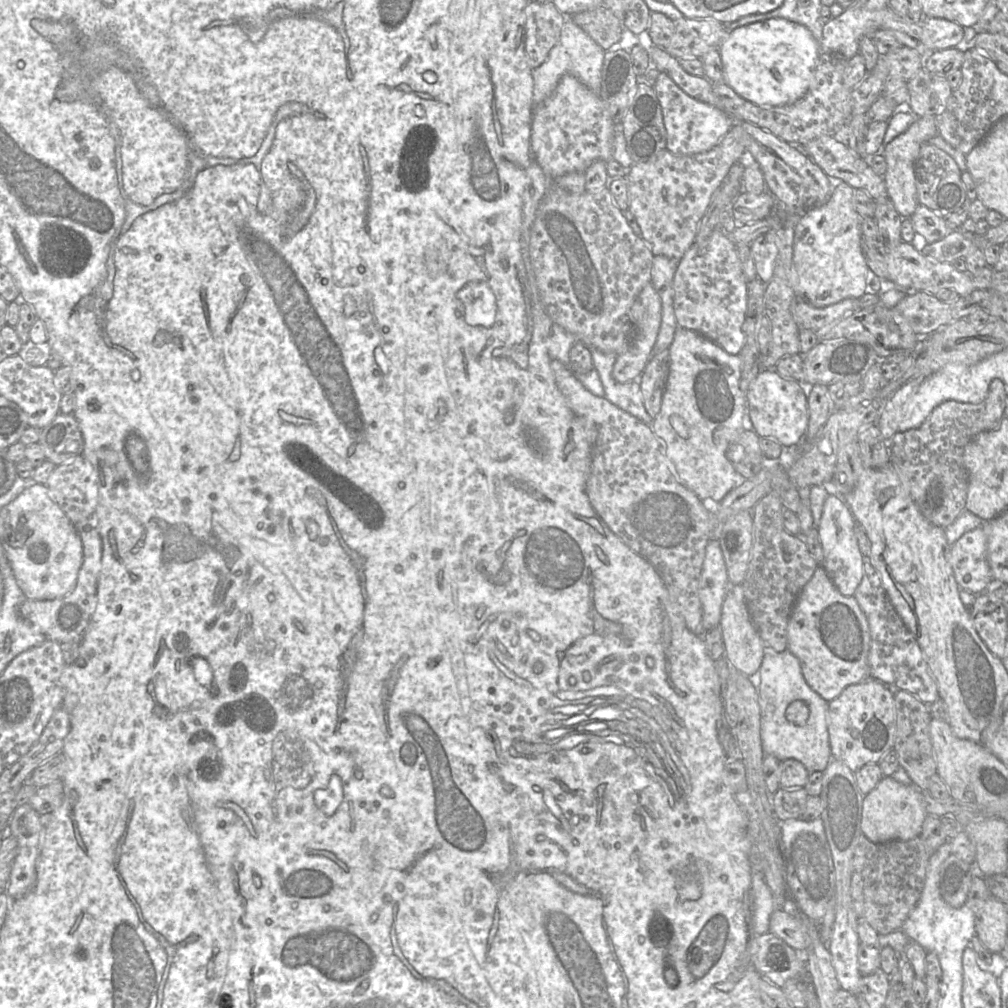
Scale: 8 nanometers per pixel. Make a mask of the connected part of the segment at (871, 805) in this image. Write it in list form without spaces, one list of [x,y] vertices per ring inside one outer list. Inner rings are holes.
[[[883,776],[877,786],[864,796],[861,830],[873,843],[907,841],[920,835],[926,815],[923,791],[914,784],[905,785],[892,777]]]

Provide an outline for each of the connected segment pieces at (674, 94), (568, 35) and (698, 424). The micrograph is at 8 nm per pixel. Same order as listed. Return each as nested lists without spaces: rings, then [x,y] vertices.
[[[660,72],[654,89],[663,112],[667,134],[666,149],[676,156],[710,150],[734,125],[734,119],[726,112],[689,96],[664,72]]]
[[[566,17],[558,43],[550,51],[546,61],[532,71],[534,81],[534,110],[536,105],[541,104],[552,94],[559,80],[566,74],[575,76],[599,95],[605,52],[606,51],[582,28],[575,24],[570,17]]]
[[[681,326],[676,328],[669,347],[670,363],[661,409],[652,422],[652,430],[659,441],[662,453],[668,458],[678,479],[693,491],[706,506],[715,508],[730,491],[746,479],[727,458],[727,448],[746,429],[748,401],[740,389],[741,357],[727,353],[707,337]]]

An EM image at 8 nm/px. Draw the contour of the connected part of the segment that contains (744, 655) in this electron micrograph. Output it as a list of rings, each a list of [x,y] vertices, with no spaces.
[[[742,584],[729,586],[722,605],[720,627],[723,635],[725,658],[731,667],[747,677],[758,674],[766,649],[758,630],[751,620]]]

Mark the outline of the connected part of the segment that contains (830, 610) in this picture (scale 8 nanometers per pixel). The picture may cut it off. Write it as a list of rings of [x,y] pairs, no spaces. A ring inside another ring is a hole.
[[[822,566],[801,590],[789,618],[787,650],[800,661],[807,684],[830,702],[849,685],[870,678],[868,621],[854,596],[843,596]]]

